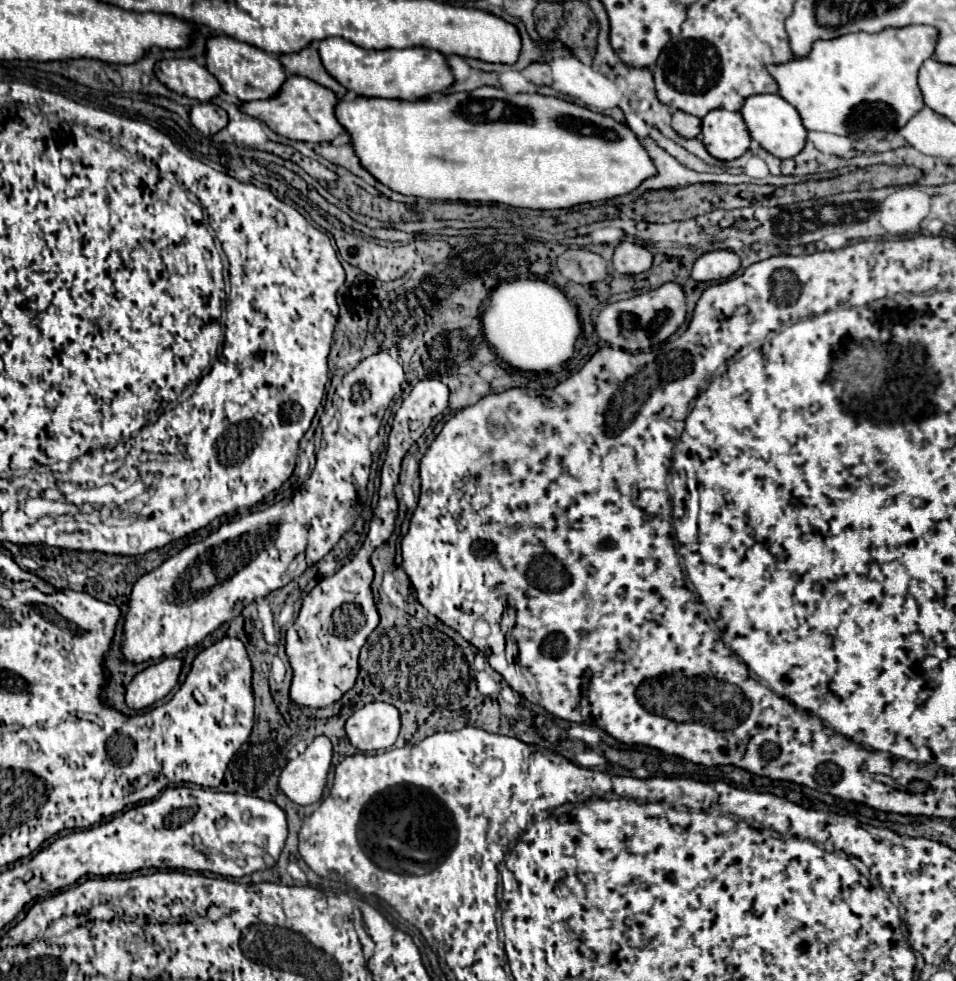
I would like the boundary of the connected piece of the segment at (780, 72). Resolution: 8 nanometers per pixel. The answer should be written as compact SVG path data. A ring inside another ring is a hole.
M932 26L886 28L878 34L858 32L840 40L818 40L808 58L768 70L778 82L780 96L802 116L806 130L884 138L924 108L916 76L922 62L934 56L934 46L936 28Z

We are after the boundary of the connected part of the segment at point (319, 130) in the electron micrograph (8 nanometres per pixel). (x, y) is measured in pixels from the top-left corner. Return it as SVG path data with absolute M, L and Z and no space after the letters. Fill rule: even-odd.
M290 76L284 82L284 88L280 90L278 96L274 96L272 100L244 102L240 110L262 120L266 126L270 126L270 130L274 130L280 136L308 142L308 144L324 144L324 142L332 142L336 136L346 134L346 128L336 118L334 112L336 106L338 106L338 96L330 88L324 88L314 80L302 76Z

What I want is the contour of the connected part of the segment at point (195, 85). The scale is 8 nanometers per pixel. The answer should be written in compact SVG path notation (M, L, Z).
M172 58L158 62L156 76L160 76L160 82L174 92L200 102L208 102L222 92L216 76L206 66L190 58Z

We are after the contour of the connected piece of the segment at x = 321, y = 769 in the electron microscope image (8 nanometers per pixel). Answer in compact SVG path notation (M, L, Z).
M316 736L304 754L290 760L278 780L280 790L296 804L314 804L326 786L332 762L332 744L326 736Z

